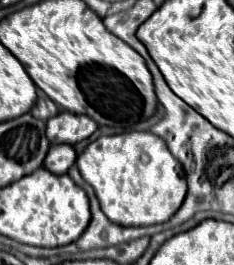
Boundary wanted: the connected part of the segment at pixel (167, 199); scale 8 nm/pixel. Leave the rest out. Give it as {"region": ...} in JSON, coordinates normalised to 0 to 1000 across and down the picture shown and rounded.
{"region":[[[530,498],[487,513],[427,513],[325,604],[350,672],[402,709],[436,800],[513,853],[650,853],[735,823],[795,740],[795,657],[778,619],[726,581],[709,536],[641,498]]]}

